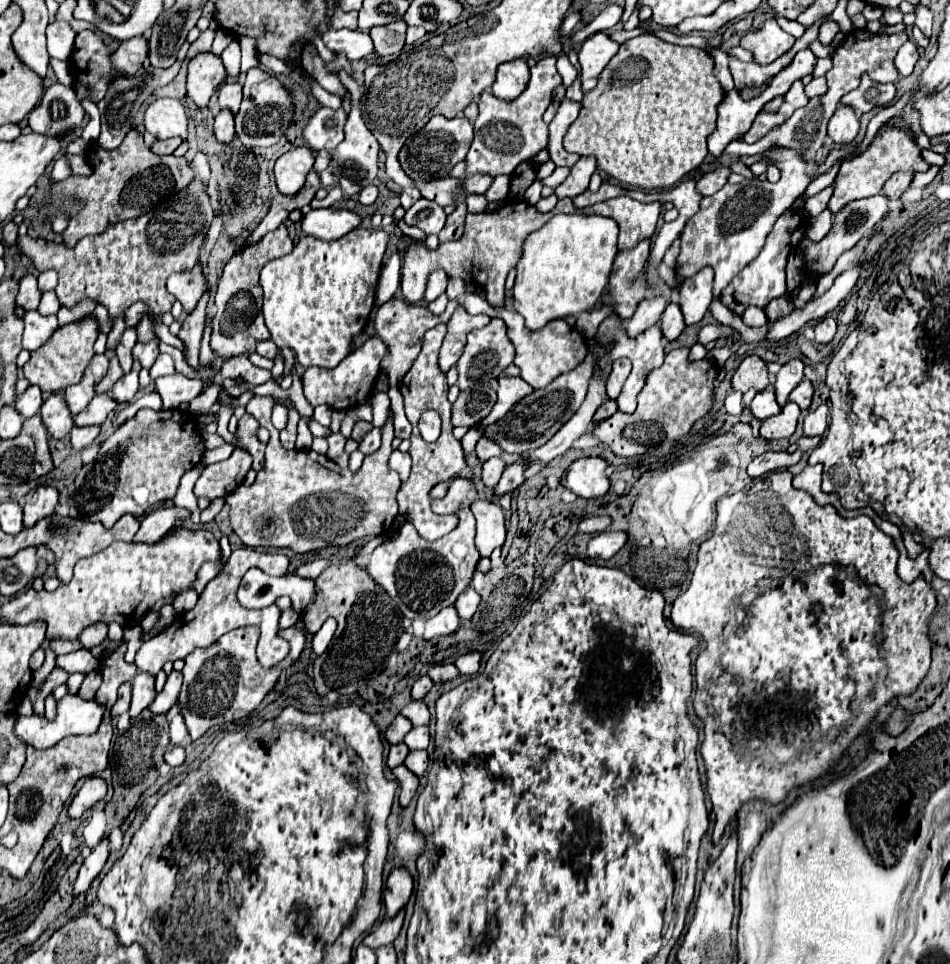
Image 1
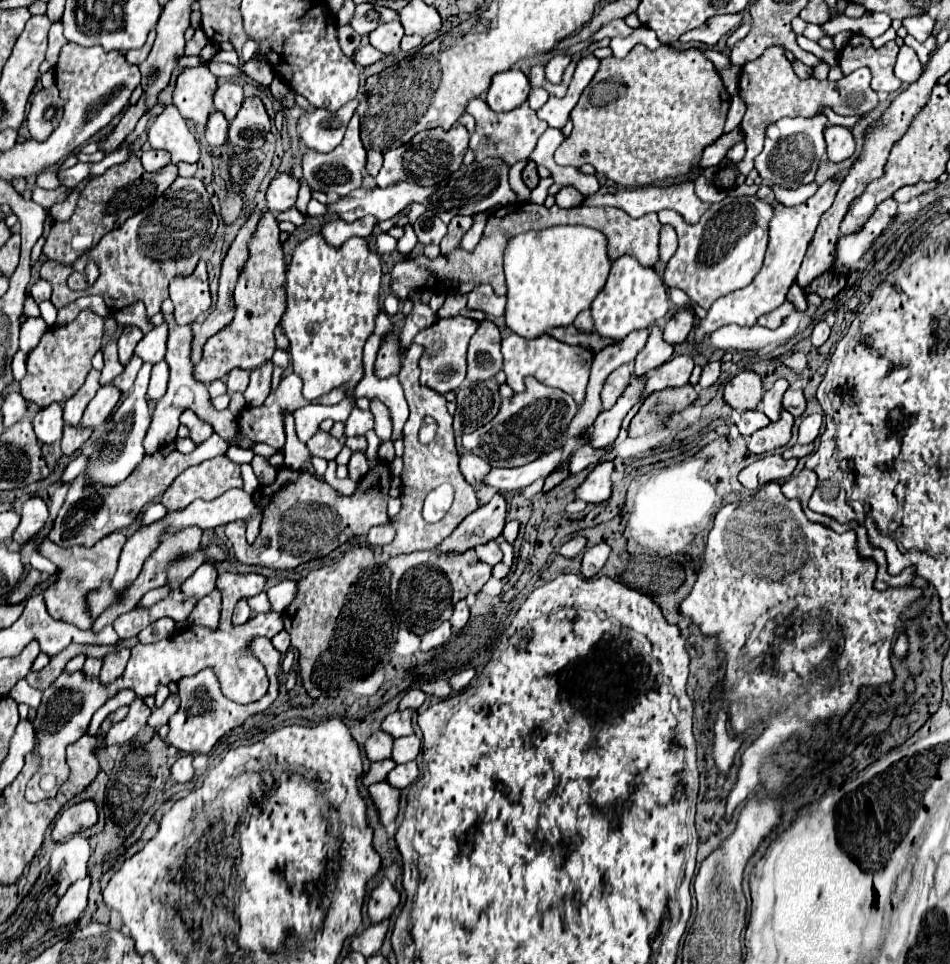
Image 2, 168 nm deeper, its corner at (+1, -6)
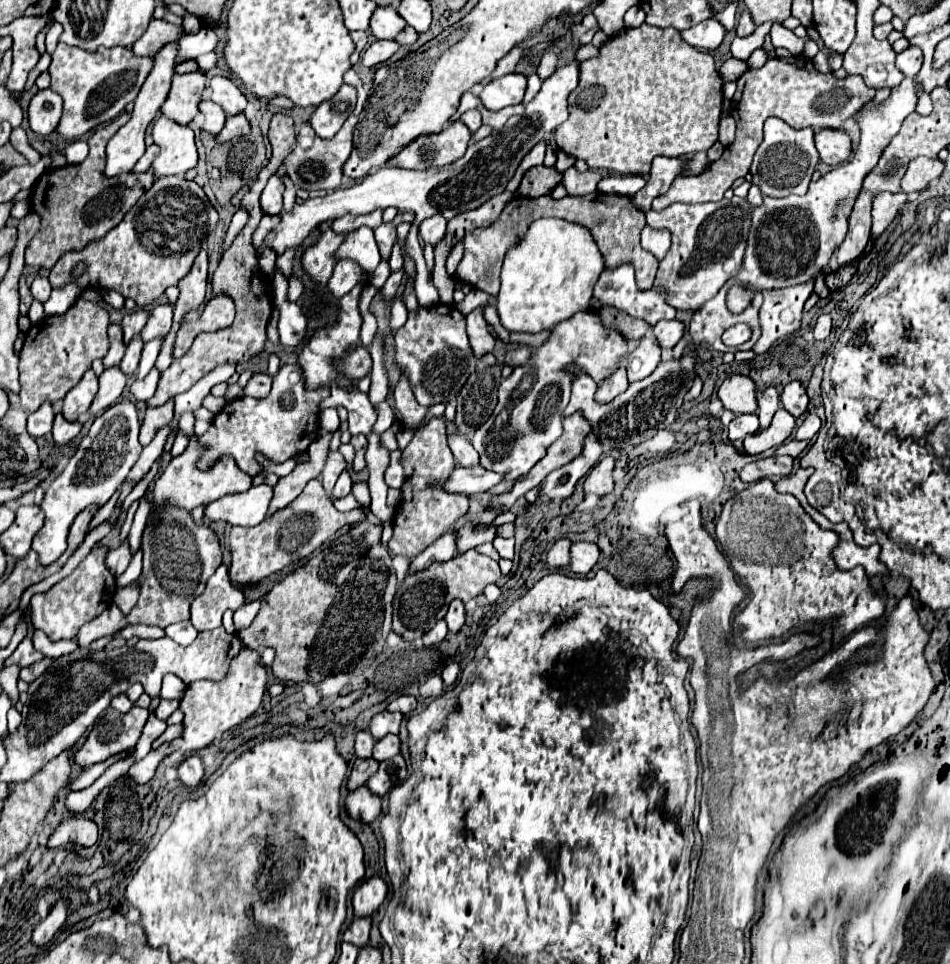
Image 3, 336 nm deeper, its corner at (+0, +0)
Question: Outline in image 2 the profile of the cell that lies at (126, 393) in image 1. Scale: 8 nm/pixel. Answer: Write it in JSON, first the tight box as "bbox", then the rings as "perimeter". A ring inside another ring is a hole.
{"bbox":[113,355,143,393],"perimeter":[[[133,355],[133,359],[129,361],[129,365],[125,365],[125,371],[123,371],[115,381],[113,381],[113,385],[115,385],[121,393],[129,393],[129,389],[133,387],[141,363],[143,363],[143,361],[141,361],[137,355]]]}

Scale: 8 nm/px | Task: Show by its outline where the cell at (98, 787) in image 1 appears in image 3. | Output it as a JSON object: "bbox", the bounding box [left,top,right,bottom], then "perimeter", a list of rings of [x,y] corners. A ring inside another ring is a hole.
{"bbox":[48,817,98,849],"perimeter":[[[84,817],[66,819],[50,837],[48,849],[72,849],[72,847],[92,847],[98,839],[98,827],[94,821]]]}

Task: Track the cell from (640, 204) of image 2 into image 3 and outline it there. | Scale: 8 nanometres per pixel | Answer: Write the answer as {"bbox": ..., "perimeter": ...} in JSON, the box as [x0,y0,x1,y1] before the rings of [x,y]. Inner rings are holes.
{"bbox":[652,57,876,209],"perimeter":[[[788,57],[788,59],[770,59],[764,63],[764,67],[760,69],[748,69],[738,81],[738,93],[732,101],[732,117],[736,119],[736,141],[732,145],[728,145],[722,153],[722,157],[714,163],[710,163],[698,177],[676,177],[672,187],[664,193],[658,195],[652,203],[652,209],[664,209],[668,205],[672,205],[674,201],[684,201],[684,203],[708,203],[708,201],[720,201],[724,197],[724,193],[730,189],[730,185],[744,177],[750,169],[752,163],[752,155],[756,153],[758,145],[762,143],[762,125],[768,117],[780,117],[782,121],[786,121],[790,127],[794,129],[802,129],[802,127],[810,127],[814,131],[822,131],[822,129],[840,129],[842,123],[852,117],[864,103],[868,103],[876,91],[864,85],[864,79],[860,75],[850,75],[846,79],[836,79],[832,73],[824,75],[820,71],[816,71],[816,67],[812,65],[810,59],[806,57]]]}

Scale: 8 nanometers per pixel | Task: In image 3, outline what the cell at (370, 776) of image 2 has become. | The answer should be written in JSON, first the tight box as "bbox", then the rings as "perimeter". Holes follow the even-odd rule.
{"bbox":[348,759,378,791],"perimeter":[[[356,759],[352,765],[352,773],[348,777],[348,791],[362,787],[376,771],[378,771],[378,763],[374,759]]]}

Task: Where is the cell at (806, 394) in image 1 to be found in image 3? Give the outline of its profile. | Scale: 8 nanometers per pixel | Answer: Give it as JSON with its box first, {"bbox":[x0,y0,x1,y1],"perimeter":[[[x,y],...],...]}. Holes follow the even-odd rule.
{"bbox":[780,381,808,417],"perimeter":[[[792,381],[782,389],[780,401],[782,401],[782,407],[794,417],[800,417],[808,407],[808,395],[798,381]]]}

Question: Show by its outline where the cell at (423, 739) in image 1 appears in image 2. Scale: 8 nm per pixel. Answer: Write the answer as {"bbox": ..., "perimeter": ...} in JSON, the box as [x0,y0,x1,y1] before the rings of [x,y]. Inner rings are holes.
{"bbox":[391,735,421,763],"perimeter":[[[409,735],[395,741],[391,757],[397,763],[407,763],[407,761],[413,761],[419,755],[419,751],[421,751],[421,741],[415,735]]]}

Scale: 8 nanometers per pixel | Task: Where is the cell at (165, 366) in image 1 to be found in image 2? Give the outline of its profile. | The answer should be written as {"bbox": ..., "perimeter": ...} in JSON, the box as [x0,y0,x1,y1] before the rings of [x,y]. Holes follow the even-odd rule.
{"bbox":[149,361,169,401],"perimeter":[[[159,361],[157,365],[153,365],[153,371],[151,371],[151,381],[149,381],[149,399],[157,401],[165,395],[165,389],[167,389],[167,383],[169,383],[169,365],[167,361]]]}

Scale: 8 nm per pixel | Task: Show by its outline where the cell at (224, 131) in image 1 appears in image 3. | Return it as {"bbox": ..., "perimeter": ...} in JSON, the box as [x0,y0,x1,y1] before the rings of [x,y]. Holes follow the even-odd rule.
{"bbox":[198,101,226,135],"perimeter":[[[200,101],[198,109],[204,115],[204,127],[202,129],[212,133],[212,135],[218,135],[224,127],[224,121],[226,121],[222,107],[218,107],[218,103],[214,103],[214,101]]]}

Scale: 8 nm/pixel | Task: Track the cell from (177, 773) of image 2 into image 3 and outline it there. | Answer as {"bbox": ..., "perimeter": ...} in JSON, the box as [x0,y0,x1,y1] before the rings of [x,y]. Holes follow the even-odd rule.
{"bbox":[178,755,204,787],"perimeter":[[[192,755],[188,757],[180,767],[178,767],[178,775],[180,775],[180,781],[186,785],[186,787],[196,787],[202,777],[204,777],[204,765],[202,765],[202,759],[198,755]]]}

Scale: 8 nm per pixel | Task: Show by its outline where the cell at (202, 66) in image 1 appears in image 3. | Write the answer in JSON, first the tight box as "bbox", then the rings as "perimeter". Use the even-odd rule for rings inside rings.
{"bbox":[160,71,206,125],"perimeter":[[[202,71],[188,75],[174,75],[170,95],[160,107],[162,115],[176,121],[178,125],[188,125],[198,115],[198,103],[202,99],[204,85],[206,77]]]}

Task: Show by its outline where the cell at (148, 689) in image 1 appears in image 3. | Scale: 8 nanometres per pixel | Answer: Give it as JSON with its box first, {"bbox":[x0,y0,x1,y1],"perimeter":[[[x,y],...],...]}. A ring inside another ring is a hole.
{"bbox":[74,707,148,769],"perimeter":[[[132,707],[128,713],[116,713],[112,709],[106,711],[88,733],[84,745],[74,753],[74,763],[82,769],[88,769],[94,763],[102,763],[108,757],[134,747],[146,719],[148,709],[140,707]]]}

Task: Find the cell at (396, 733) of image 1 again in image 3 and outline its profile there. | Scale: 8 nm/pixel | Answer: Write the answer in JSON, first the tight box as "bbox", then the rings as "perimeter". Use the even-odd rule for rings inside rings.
{"bbox":[354,731,374,759],"perimeter":[[[360,731],[356,735],[356,745],[354,745],[354,751],[356,751],[356,757],[360,759],[370,759],[372,755],[372,745],[374,745],[374,739],[370,737],[368,731]]]}

